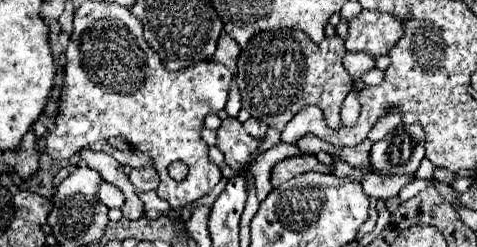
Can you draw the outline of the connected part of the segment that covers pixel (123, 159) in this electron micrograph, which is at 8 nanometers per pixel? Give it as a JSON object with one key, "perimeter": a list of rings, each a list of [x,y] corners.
{"perimeter":[[[109,146],[105,150],[111,158],[115,158],[121,166],[133,166],[133,168],[147,168],[147,166],[153,166],[153,160],[143,154],[143,152],[137,152],[137,150],[125,150],[125,152],[119,152],[115,150],[113,146]]]}

